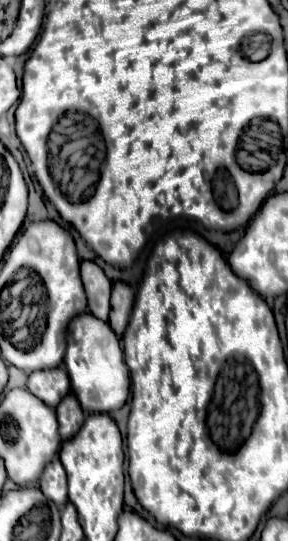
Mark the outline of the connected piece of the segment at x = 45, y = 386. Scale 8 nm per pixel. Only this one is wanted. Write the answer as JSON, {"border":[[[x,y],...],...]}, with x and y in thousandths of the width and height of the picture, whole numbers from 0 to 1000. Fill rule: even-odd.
{"border":[[[191,680],[177,688],[115,688],[101,695],[94,721],[128,732],[163,750],[191,754],[219,732],[240,728],[240,695],[219,680]]]}

